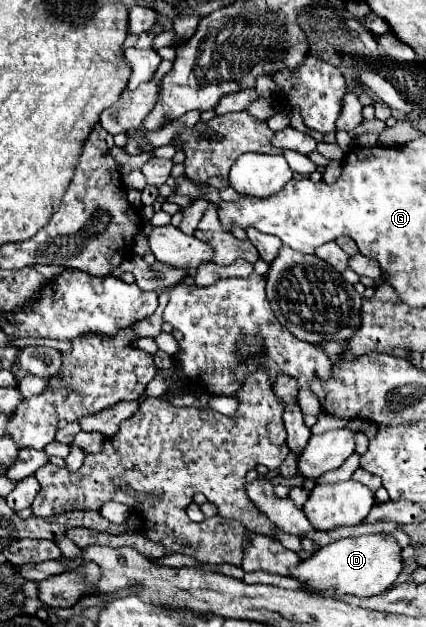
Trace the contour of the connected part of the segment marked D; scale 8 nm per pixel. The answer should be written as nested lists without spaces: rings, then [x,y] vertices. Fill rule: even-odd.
[[[371,533],[359,535],[349,539],[333,541],[331,545],[321,547],[309,559],[301,561],[291,575],[305,583],[307,589],[313,591],[327,591],[331,595],[357,595],[357,597],[371,597],[395,583],[399,573],[403,571],[403,555],[397,539],[391,533]]]

